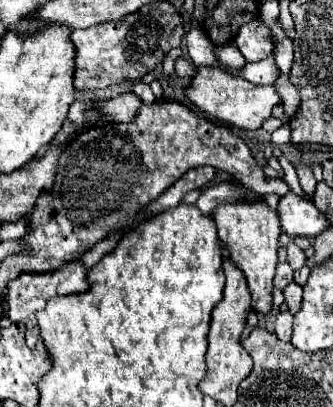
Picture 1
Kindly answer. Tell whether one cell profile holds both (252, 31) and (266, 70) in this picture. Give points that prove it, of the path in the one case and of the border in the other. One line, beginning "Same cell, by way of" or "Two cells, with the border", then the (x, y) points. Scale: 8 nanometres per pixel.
Two cells, with the border (248, 62), (259, 62), (263, 59), (267, 59), (269, 55), (273, 54)

